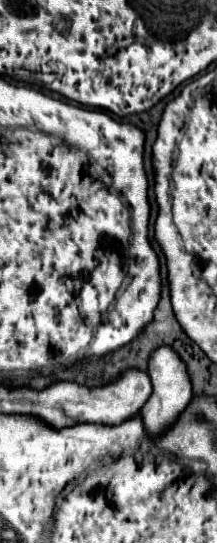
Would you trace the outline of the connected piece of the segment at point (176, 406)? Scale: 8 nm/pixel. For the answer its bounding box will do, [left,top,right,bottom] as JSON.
[140,345,192,435]

